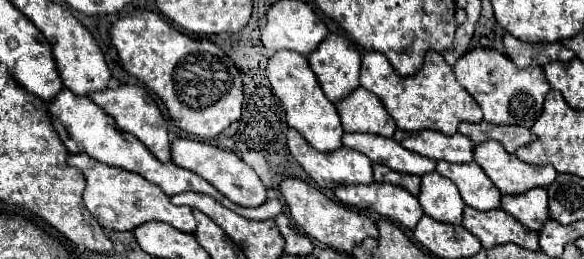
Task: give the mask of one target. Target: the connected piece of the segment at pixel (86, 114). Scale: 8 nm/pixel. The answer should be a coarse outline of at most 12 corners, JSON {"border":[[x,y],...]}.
{"border":[[63,88],[49,104],[71,154],[137,172],[167,196],[201,192],[249,220],[279,200],[239,208],[177,164],[159,162],[87,96]]}

